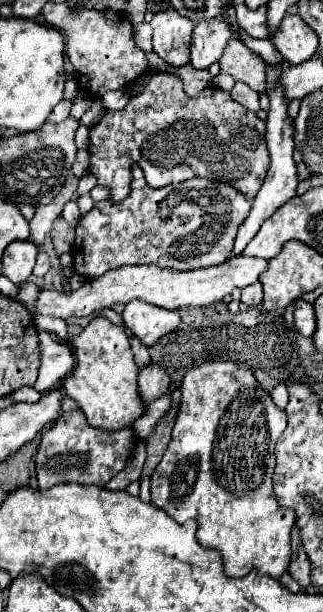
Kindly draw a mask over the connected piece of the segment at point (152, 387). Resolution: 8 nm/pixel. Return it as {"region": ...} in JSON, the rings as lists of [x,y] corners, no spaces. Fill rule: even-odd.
{"region":[[[148,366],[148,368],[140,370],[138,392],[140,392],[140,400],[146,408],[160,396],[168,394],[168,390],[170,390],[170,378],[160,366]]]}

